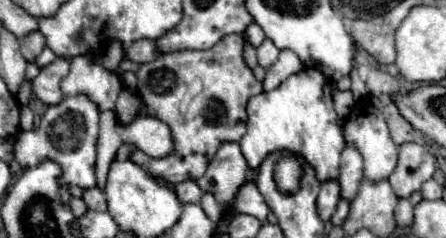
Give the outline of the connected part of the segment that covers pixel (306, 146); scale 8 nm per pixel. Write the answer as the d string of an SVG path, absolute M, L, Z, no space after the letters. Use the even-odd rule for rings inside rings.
M302 68L284 80L278 88L250 98L248 130L240 140L240 148L250 168L258 168L272 150L288 150L296 152L306 162L312 162L320 182L336 180L340 152L346 146L342 126L336 120L338 114L332 104L330 80L318 68Z

